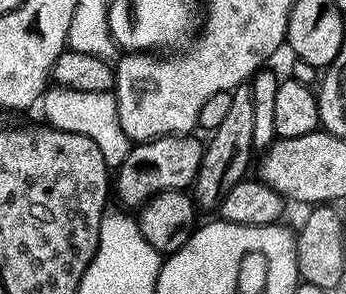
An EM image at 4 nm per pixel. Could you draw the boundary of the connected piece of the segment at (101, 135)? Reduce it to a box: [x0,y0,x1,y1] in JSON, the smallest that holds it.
[41,86,133,170]

